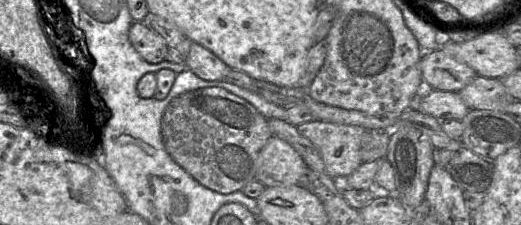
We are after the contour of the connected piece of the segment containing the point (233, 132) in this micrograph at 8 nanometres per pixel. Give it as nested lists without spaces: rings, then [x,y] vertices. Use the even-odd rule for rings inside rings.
[[[205,87],[174,97],[162,116],[162,141],[172,159],[204,187],[229,194],[256,180],[258,157],[273,136],[268,119],[251,103],[222,87]]]

